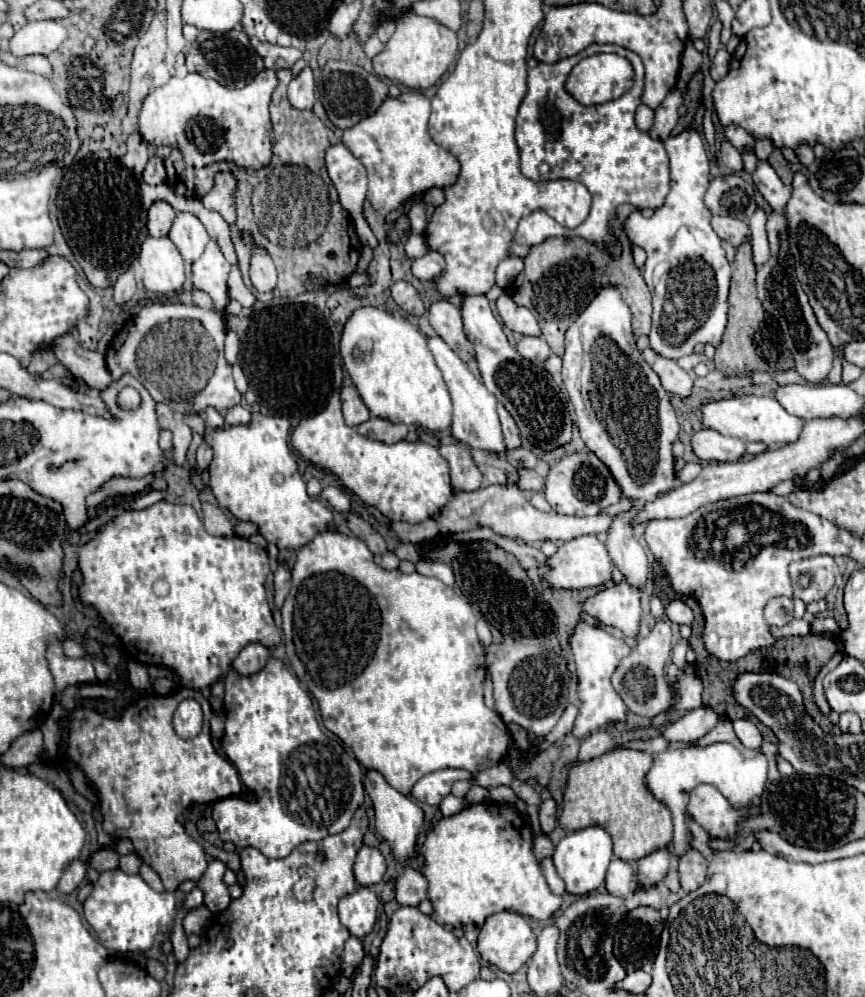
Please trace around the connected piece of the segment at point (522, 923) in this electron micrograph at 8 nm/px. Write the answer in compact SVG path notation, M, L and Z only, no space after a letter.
M503 911L503 913L491 915L485 921L485 925L479 933L479 943L477 943L477 951L479 951L481 959L487 961L489 965L495 965L497 969L501 969L505 973L519 971L519 967L525 965L533 957L535 949L537 949L537 941L533 937L533 931L531 931L527 919L513 911Z

